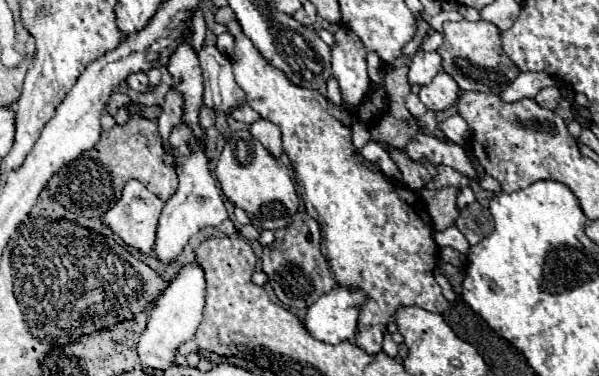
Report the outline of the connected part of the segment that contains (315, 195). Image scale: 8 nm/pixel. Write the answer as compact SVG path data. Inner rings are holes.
M238 20L228 22L226 28L236 42L232 56L236 84L246 92L246 102L252 110L256 110L264 120L270 120L272 124L280 126L282 148L292 162L298 186L304 190L302 198L306 212L320 224L322 254L334 280L342 288L354 288L366 294L366 302L360 306L358 314L354 344L366 354L376 356L378 352L382 352L386 324L394 318L398 306L420 306L428 312L438 314L448 308L448 300L442 296L442 290L434 280L438 246L434 240L436 230L432 216L428 214L420 194L400 182L394 182L384 172L372 168L372 164L354 148L352 130L328 112L328 100L318 90L308 90L294 84L282 70L272 66L252 44L252 40L242 32Z

